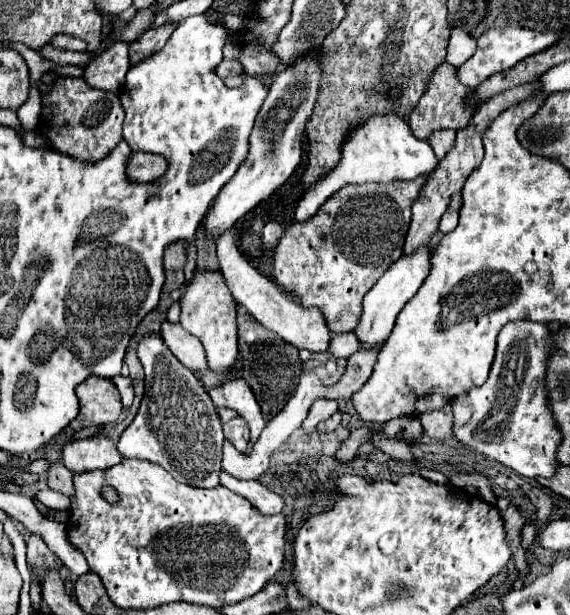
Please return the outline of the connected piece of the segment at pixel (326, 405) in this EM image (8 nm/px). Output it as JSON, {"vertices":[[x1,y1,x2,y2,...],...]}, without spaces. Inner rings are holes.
{"vertices":[[319,398,313,402,313,406,309,408,307,418,303,420,303,428,307,432,315,430,315,426,323,420,327,420,331,414,337,412,337,400,329,400,329,398]]}

